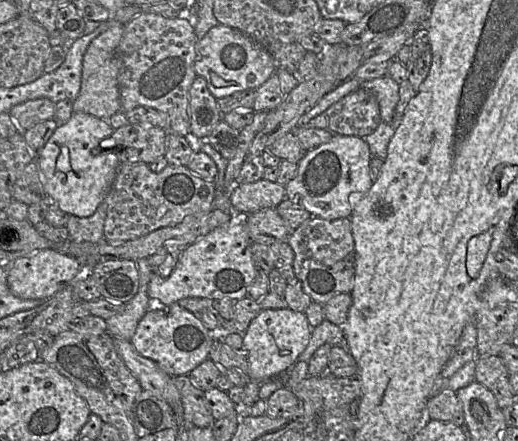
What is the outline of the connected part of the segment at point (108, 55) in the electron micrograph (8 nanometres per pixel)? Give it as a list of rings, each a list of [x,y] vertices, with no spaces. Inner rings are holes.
[[[113,21],[107,30],[89,44],[83,57],[81,88],[77,98],[73,101],[73,113],[85,112],[108,120],[112,115],[121,111],[118,87],[119,60],[116,50],[124,28],[125,24]]]

